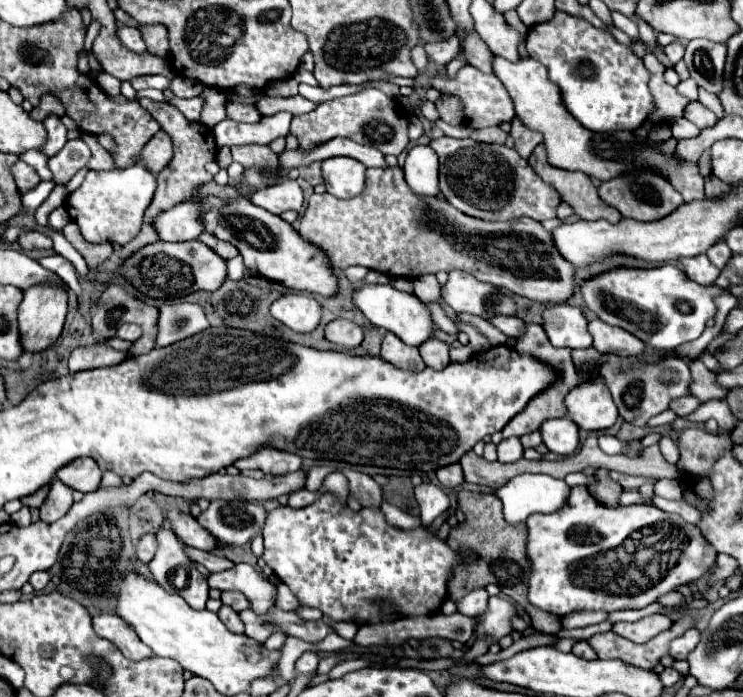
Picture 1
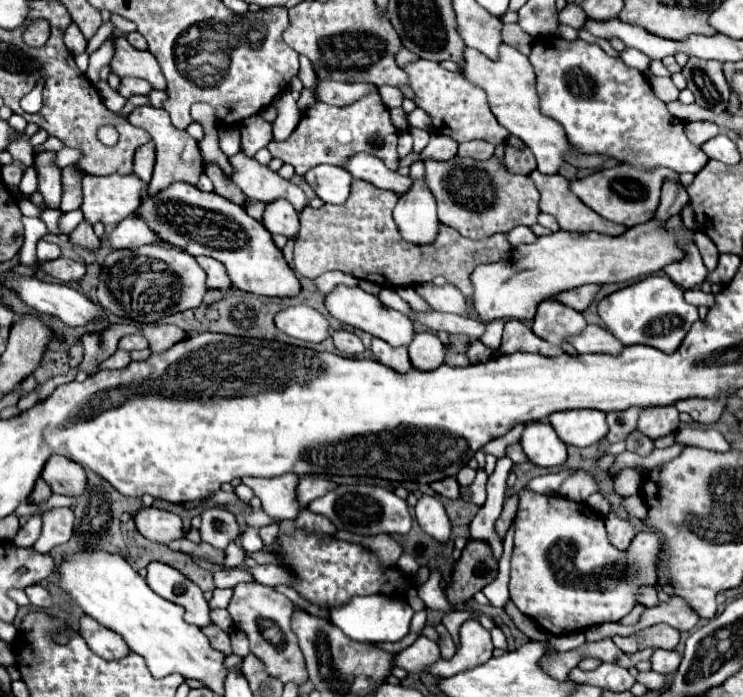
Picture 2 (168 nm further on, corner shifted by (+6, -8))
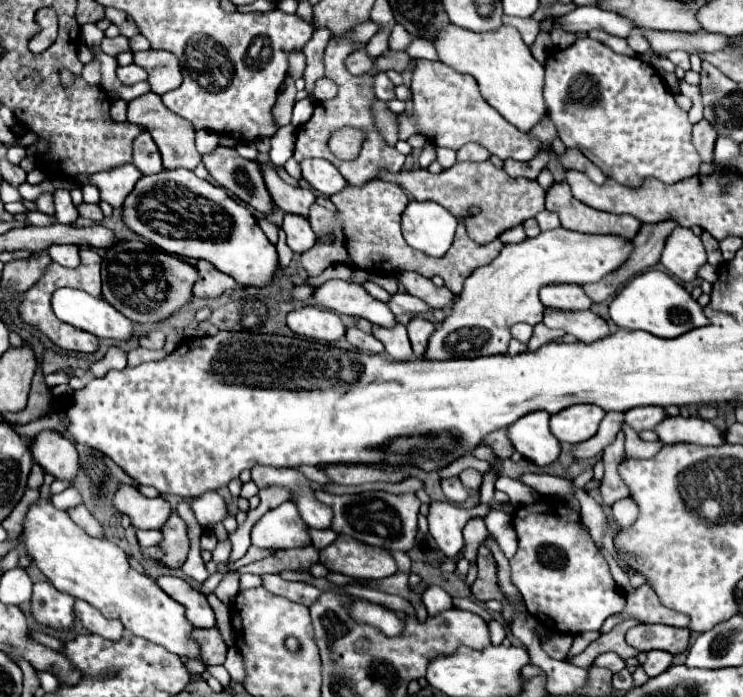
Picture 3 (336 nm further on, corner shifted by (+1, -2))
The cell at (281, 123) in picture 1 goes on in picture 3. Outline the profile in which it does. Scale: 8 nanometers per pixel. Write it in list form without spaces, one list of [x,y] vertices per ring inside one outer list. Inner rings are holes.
[[[305,97],[301,101],[295,103],[293,107],[293,117],[291,117],[291,125],[295,127],[301,127],[303,123],[307,123],[313,115],[313,109],[315,109],[315,101],[311,97]]]

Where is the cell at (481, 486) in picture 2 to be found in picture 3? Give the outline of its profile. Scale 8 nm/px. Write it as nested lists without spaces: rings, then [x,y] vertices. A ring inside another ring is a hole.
[[[483,517],[469,519],[467,527],[463,529],[463,535],[465,535],[465,543],[467,543],[465,557],[467,557],[469,561],[475,561],[477,547],[479,547],[479,545],[481,545],[481,541],[487,537],[487,527],[485,527],[485,521],[483,521]]]

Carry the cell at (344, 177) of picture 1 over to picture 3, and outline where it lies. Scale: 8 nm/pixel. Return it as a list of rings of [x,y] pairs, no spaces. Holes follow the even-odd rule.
[[[305,159],[301,163],[301,173],[313,189],[325,193],[327,197],[339,193],[343,185],[347,185],[347,181],[343,179],[343,175],[339,175],[333,163],[325,159]]]

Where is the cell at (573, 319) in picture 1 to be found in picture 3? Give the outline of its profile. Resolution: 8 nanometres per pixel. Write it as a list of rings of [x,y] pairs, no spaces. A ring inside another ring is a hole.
[[[549,285],[539,291],[543,307],[559,311],[583,311],[589,309],[591,299],[583,293],[579,285]]]

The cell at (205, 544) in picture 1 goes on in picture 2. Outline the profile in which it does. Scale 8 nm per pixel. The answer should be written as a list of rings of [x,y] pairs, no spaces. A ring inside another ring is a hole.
[[[142,507],[134,513],[134,523],[138,533],[146,539],[156,543],[170,543],[174,539],[184,537],[182,521],[172,511],[156,509],[156,507]]]

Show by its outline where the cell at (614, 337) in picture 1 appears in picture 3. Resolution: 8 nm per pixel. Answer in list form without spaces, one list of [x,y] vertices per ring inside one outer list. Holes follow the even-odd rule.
[[[545,309],[543,323],[551,329],[563,329],[583,343],[593,343],[609,335],[609,325],[603,317],[591,311],[555,311]]]

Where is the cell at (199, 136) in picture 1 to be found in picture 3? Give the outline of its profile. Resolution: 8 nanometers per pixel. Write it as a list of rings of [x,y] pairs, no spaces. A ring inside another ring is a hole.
[[[147,93],[147,95],[141,95],[141,97],[133,99],[133,101],[129,101],[127,121],[147,127],[147,131],[151,133],[153,141],[157,143],[157,147],[161,151],[165,169],[181,169],[181,167],[185,167],[185,169],[193,171],[201,163],[201,155],[195,149],[195,129],[185,119],[179,119],[175,113],[167,111],[167,107],[163,105],[159,95]]]

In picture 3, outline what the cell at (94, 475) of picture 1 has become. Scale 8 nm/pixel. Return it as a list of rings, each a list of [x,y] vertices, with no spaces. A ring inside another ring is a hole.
[[[41,431],[31,443],[31,453],[45,473],[55,479],[73,481],[79,471],[79,453],[75,445],[57,431]]]

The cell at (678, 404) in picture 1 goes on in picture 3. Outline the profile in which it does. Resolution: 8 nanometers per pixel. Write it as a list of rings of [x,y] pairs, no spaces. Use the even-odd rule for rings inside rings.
[[[635,407],[625,413],[625,423],[631,425],[637,433],[655,429],[663,419],[667,419],[663,407]]]

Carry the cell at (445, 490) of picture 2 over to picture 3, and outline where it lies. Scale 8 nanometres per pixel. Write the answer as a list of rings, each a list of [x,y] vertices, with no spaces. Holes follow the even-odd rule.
[[[459,477],[441,479],[441,489],[443,489],[443,493],[447,495],[447,499],[453,501],[453,503],[463,503],[463,501],[469,497],[469,493],[467,493],[467,489],[463,487],[463,483],[459,481]]]

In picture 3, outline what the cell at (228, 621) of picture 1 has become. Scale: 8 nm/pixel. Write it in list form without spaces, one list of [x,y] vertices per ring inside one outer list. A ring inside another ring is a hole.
[[[217,627],[195,629],[193,637],[201,643],[201,655],[203,655],[205,663],[223,665],[223,661],[227,657],[227,645],[223,643],[223,637],[219,635]]]

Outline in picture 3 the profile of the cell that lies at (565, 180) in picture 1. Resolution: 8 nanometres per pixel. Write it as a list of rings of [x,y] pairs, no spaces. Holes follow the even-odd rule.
[[[565,181],[551,185],[551,189],[547,191],[545,207],[561,217],[561,227],[571,231],[613,233],[625,239],[633,239],[641,227],[641,221],[631,215],[603,213],[593,207],[589,209],[585,203],[579,203],[579,199],[571,195],[571,189]]]

